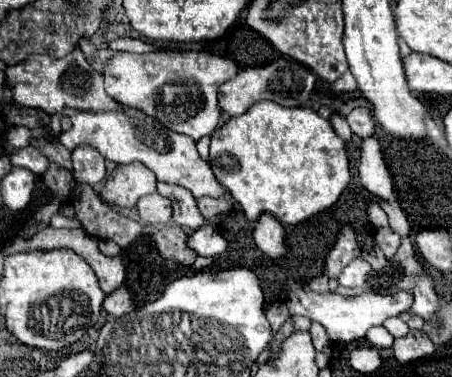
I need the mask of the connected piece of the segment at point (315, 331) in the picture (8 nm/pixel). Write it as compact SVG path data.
M313 322L311 323L309 331L311 331L311 335L313 335L313 345L315 345L315 349L317 349L317 351L323 351L323 347L331 341L329 335L327 335L327 331L325 331L325 327L323 327L321 323Z

